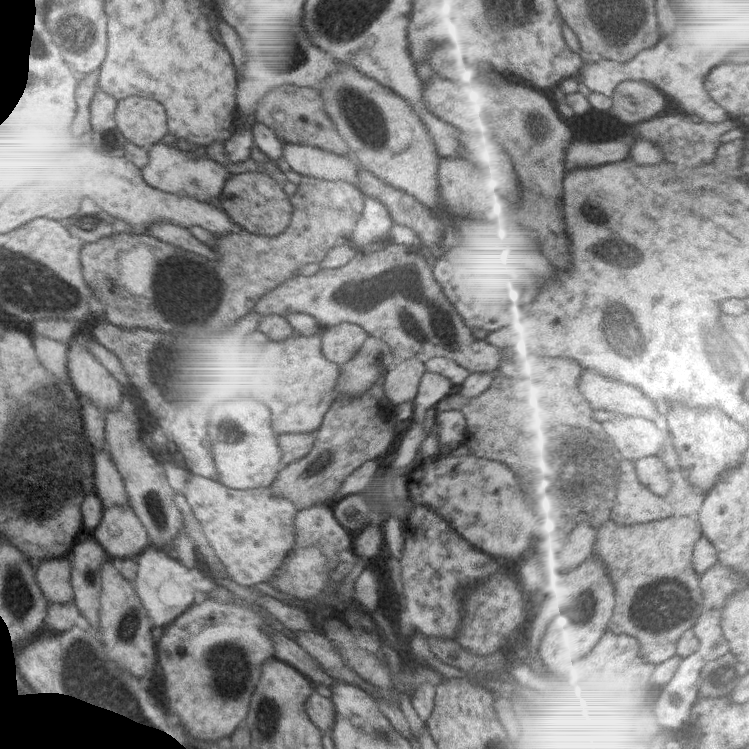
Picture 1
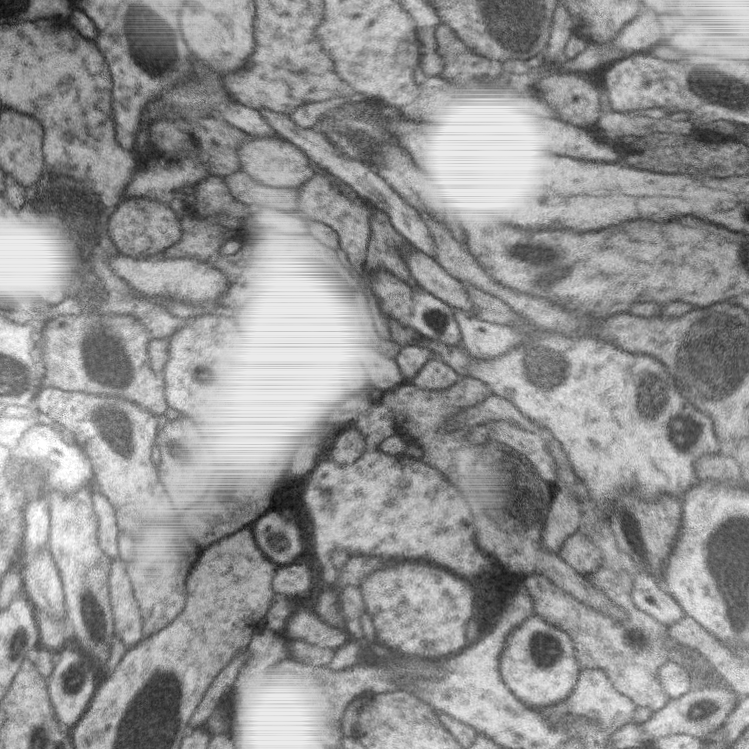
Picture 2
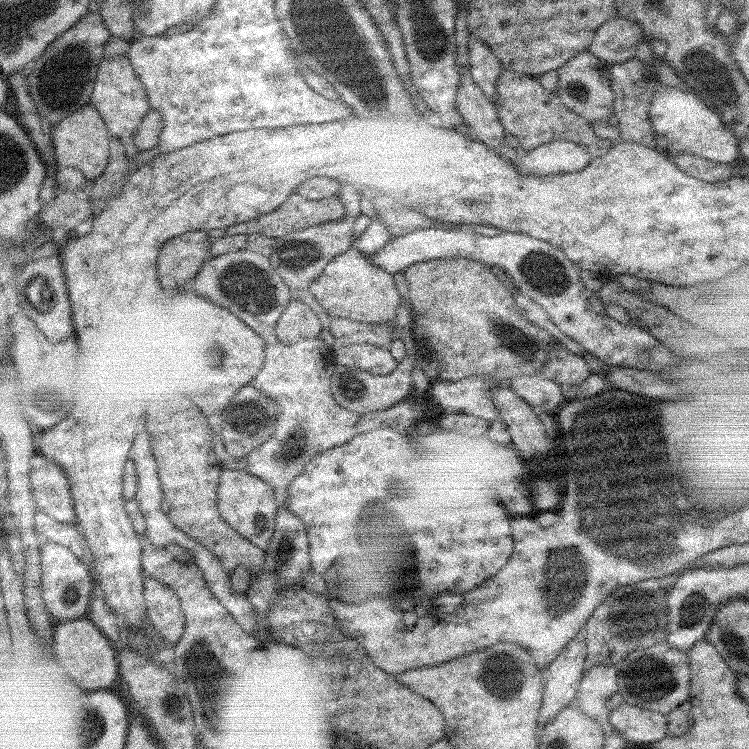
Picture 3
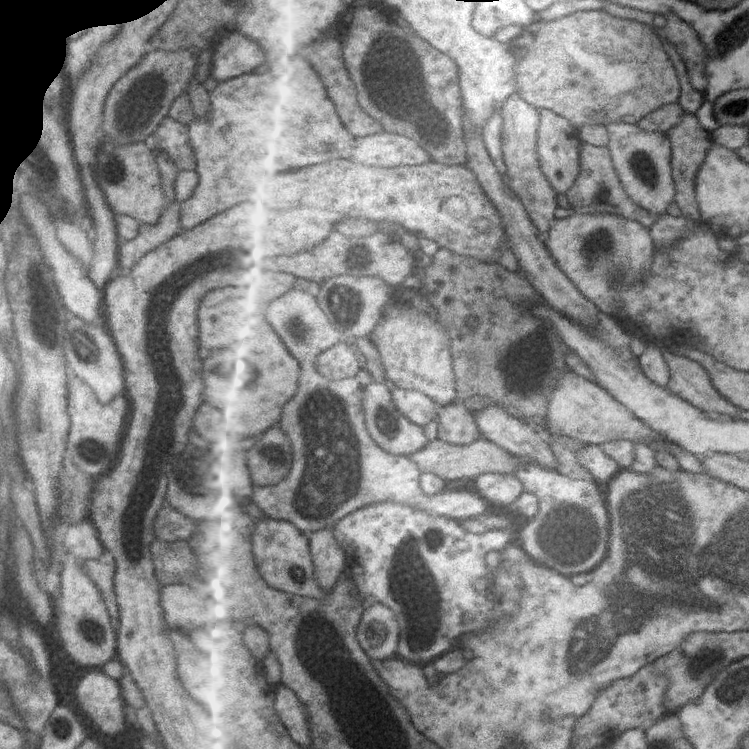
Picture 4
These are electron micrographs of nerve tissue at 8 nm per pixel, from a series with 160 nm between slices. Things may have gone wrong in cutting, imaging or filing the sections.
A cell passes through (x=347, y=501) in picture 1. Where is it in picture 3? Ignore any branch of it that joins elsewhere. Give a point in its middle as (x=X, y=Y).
(x=347, y=581)

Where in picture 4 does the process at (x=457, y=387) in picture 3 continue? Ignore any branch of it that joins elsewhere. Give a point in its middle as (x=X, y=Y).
(x=571, y=533)

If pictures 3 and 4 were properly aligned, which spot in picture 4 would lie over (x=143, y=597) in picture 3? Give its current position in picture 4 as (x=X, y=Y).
(x=168, y=649)

